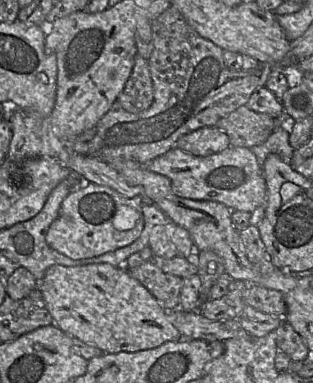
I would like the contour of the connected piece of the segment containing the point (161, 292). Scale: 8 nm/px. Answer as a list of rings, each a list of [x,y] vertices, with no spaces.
[[[153,259],[127,271],[150,291],[166,311],[180,308],[181,277],[165,273]]]

